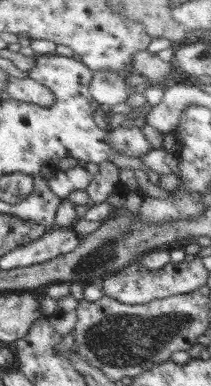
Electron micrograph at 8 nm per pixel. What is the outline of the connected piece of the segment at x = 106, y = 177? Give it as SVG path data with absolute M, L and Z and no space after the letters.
M112 162L99 165L99 173L91 177L89 186L86 189L90 204L104 203L112 192L126 193L119 181L118 169Z

